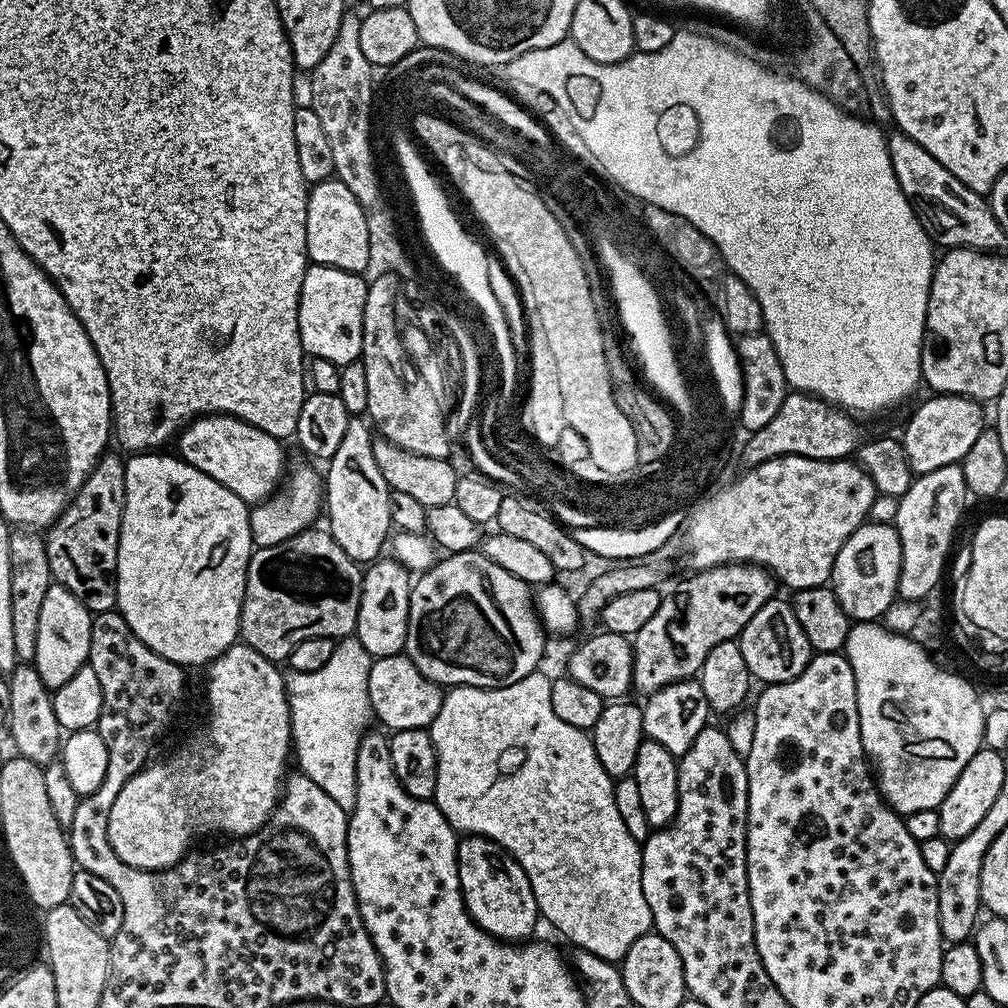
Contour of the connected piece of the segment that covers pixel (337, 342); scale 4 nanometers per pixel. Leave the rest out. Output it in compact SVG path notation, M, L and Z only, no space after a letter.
M309 263L302 278L298 326L300 341L309 357L326 358L326 362L349 364L361 359L364 337L364 307L368 284L363 275L338 270L334 266Z

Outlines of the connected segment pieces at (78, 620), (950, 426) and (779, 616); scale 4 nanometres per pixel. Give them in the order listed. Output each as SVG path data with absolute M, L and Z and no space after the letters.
M54 582L50 590L46 590L46 599L38 614L38 646L34 663L48 689L62 687L81 667L87 665L92 618L93 613L88 611L87 606L62 585Z
M932 394L929 397L913 410L902 435L906 458L916 474L938 470L938 466L959 464L966 450L974 446L978 434L982 434L986 427L981 401L972 400L969 396Z
M773 598L746 622L741 630L738 643L742 656L746 660L749 674L753 681L761 685L781 684L790 682L790 678L798 678L806 670L809 660L814 653L810 642L806 638L802 626L798 626L798 618L794 618L794 610L787 599Z

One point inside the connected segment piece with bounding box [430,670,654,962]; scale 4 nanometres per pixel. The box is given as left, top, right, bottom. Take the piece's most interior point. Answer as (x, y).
(509, 769)

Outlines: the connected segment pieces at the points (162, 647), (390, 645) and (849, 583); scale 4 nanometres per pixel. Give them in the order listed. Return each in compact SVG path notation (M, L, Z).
M153 450L143 454L129 455L124 460L126 498L124 499L124 513L122 514L120 541L118 542L118 562L116 563L116 602L118 611L126 618L130 630L134 630L136 637L146 646L150 646L150 650L162 654L162 658L181 666L189 666L188 664L207 666L213 660L217 660L231 644L237 643L240 635L240 607L244 601L248 563L254 551L252 535L250 534L250 522L248 521L250 508L242 498L238 498L238 494L226 490L226 486L214 482L214 478L202 474L202 470L190 466L184 460L181 460L179 455L160 455L164 454Z
M395 558L374 560L363 569L363 573L362 602L358 606L355 639L360 640L374 658L399 656L404 652L413 577Z
M865 522L860 525L850 538L838 550L838 558L834 562L830 587L838 598L842 610L846 610L849 621L852 622L876 622L883 617L884 612L897 599L898 578L900 577L900 563L902 562L902 546L896 533L895 523L873 524Z

